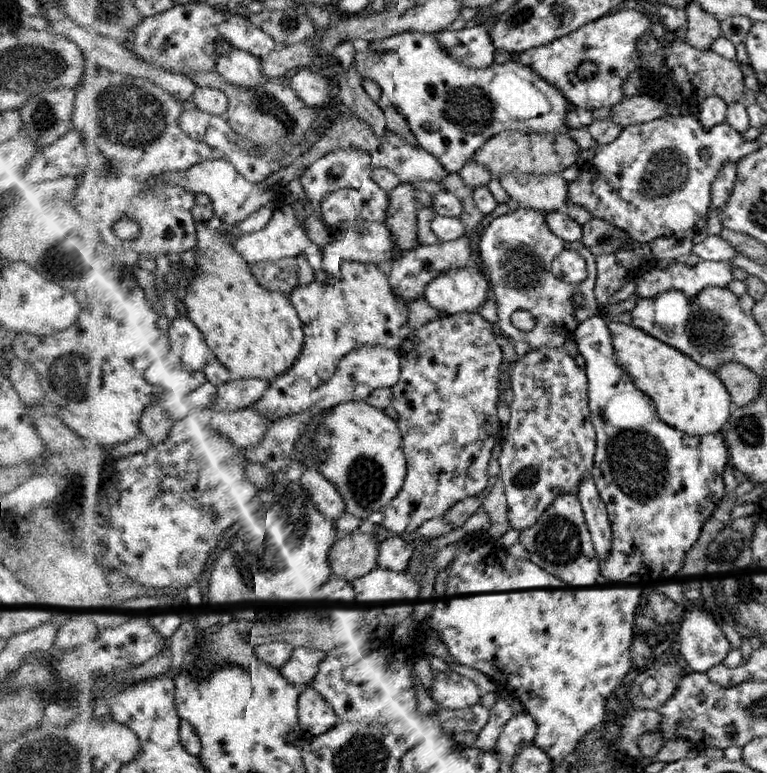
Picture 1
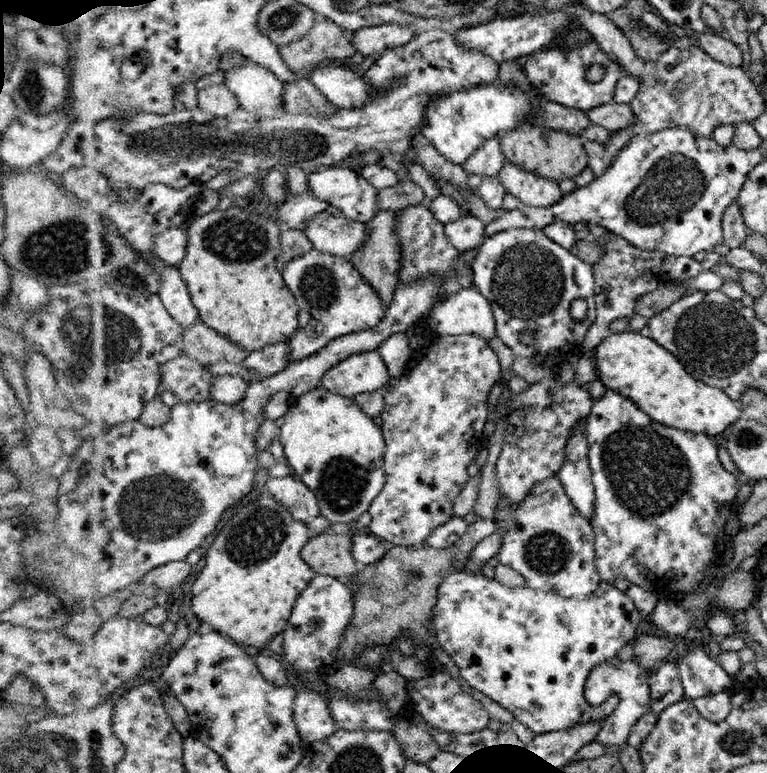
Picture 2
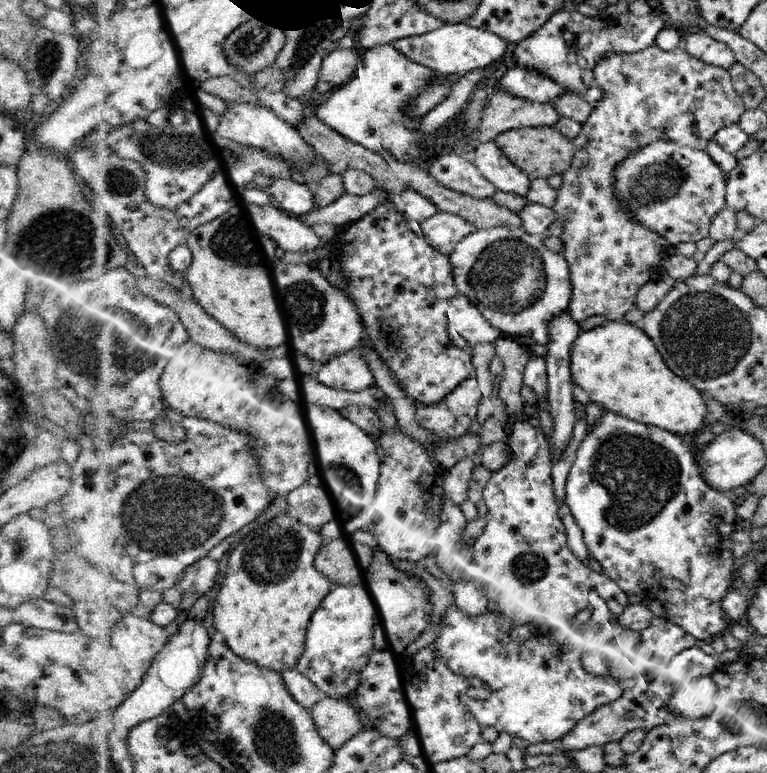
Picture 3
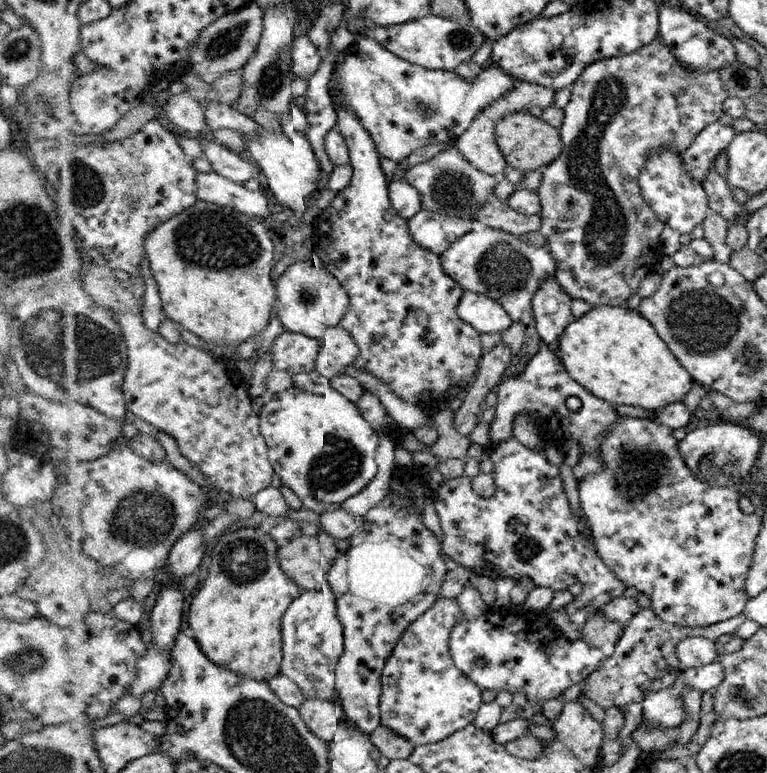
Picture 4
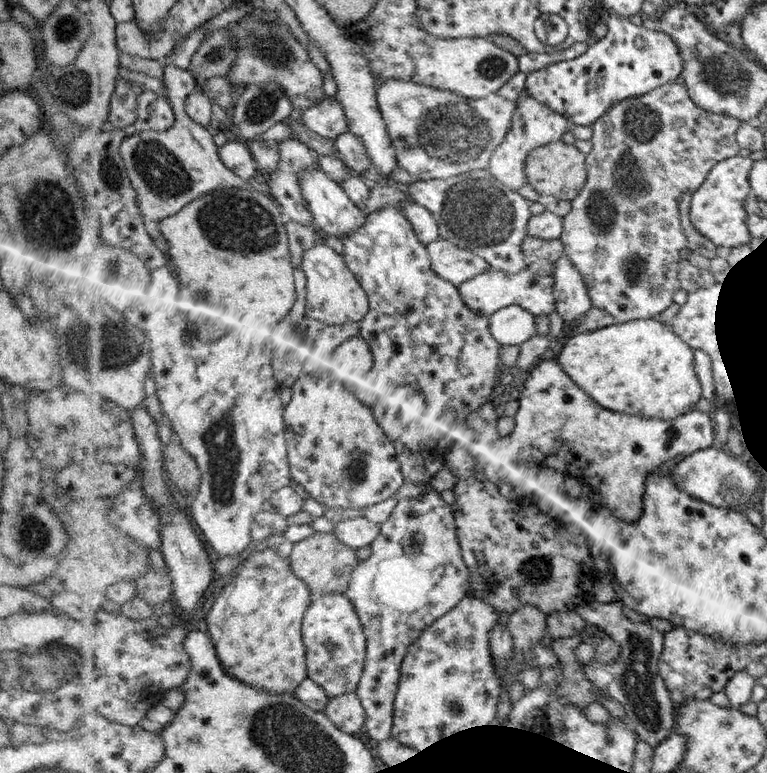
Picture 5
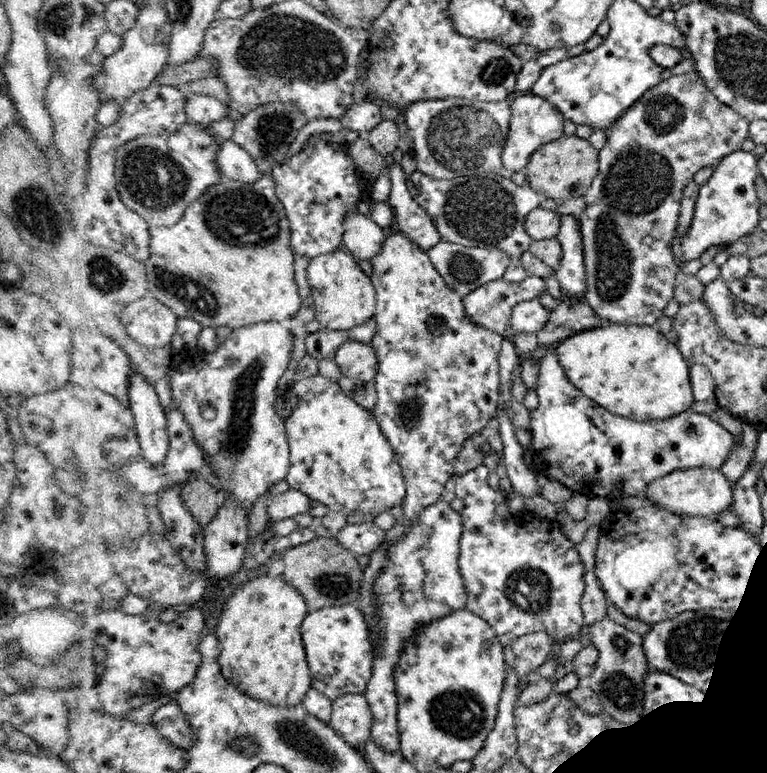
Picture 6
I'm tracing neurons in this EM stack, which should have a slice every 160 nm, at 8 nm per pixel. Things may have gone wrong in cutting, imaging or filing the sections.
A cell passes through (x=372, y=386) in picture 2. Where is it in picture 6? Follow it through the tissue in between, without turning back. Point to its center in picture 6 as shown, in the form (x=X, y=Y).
(x=361, y=361)

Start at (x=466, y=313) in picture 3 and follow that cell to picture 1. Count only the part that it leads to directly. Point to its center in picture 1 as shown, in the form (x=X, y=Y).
(x=464, y=289)

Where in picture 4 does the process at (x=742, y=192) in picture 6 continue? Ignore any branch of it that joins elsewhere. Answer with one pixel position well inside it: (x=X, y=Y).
(x=701, y=157)

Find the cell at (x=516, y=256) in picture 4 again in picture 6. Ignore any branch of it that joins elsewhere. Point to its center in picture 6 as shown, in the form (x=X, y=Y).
(x=492, y=304)

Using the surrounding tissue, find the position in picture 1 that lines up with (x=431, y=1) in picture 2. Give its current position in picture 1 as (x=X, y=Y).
(x=425, y=4)

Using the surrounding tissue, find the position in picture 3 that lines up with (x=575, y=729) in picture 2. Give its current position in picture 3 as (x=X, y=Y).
(x=569, y=736)

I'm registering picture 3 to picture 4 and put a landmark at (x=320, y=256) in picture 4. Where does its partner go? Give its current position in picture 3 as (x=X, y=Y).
(x=330, y=280)

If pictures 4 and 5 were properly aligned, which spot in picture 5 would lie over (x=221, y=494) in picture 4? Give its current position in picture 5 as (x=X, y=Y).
(x=234, y=492)

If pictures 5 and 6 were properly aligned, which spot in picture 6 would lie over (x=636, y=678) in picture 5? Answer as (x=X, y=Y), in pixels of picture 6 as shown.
(x=623, y=678)

